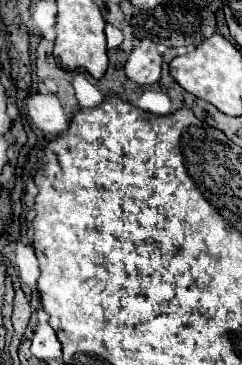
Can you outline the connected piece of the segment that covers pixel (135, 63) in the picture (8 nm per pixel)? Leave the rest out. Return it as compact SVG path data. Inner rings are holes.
M143 39L131 51L131 55L129 55L127 63L125 63L125 73L127 73L129 81L133 81L135 85L153 85L153 83L157 83L161 79L161 63L163 63L163 59L157 53L157 45L153 41L149 41L149 39Z

